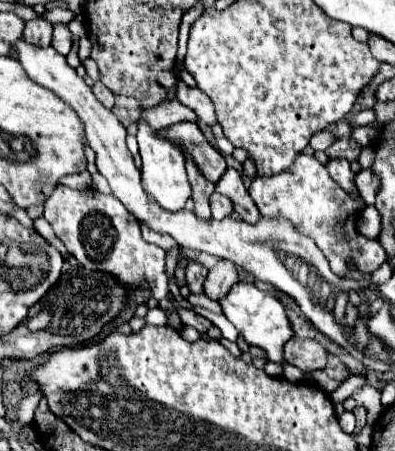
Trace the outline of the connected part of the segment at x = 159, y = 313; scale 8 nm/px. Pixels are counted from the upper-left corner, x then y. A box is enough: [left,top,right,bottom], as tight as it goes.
[144,307,166,325]

